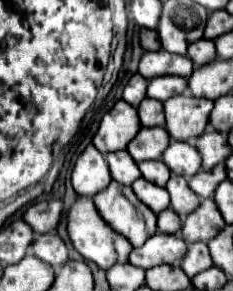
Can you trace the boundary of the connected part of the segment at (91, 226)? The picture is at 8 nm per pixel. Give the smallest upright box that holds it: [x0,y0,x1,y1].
[67,196,133,270]

